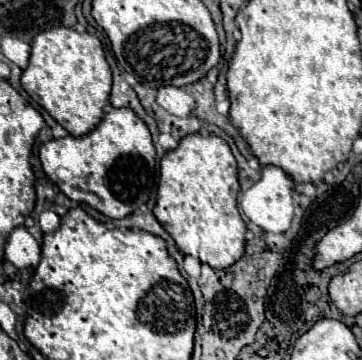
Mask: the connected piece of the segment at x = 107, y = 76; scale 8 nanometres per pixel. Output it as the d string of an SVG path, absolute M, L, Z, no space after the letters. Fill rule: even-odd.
M64 25L38 33L32 41L30 63L22 73L22 87L70 135L90 133L104 115L112 87L112 71L100 39Z

